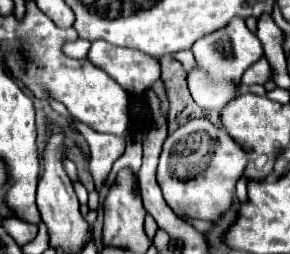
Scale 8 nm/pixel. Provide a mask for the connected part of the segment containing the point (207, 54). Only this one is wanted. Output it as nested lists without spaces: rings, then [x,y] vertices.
[[[233,19],[225,29],[215,31],[193,45],[193,53],[199,65],[199,71],[189,75],[189,91],[195,103],[201,109],[217,109],[221,111],[235,95],[237,95],[237,81],[241,75],[263,57],[263,45],[253,31],[247,29],[243,19]]]

